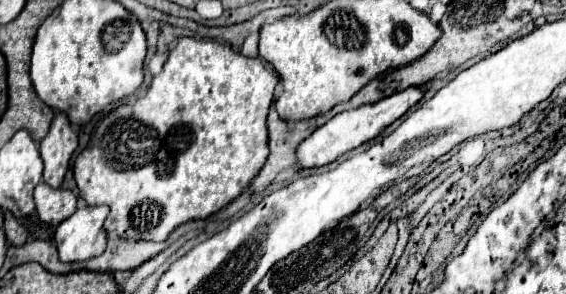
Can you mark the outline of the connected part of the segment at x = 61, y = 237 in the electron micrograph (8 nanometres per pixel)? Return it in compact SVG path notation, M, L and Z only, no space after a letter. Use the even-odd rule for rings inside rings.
M83 207L77 209L69 219L61 221L55 231L55 245L63 263L87 261L105 251L107 233L103 221L109 215L109 207Z

